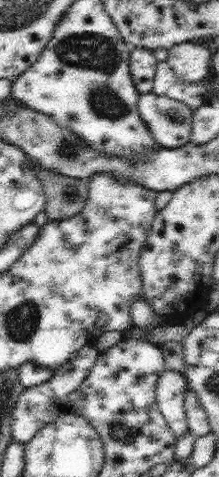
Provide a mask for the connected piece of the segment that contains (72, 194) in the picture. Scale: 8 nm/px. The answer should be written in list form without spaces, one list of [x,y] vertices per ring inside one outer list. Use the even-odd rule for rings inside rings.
[[[28,159],[41,181],[45,193],[45,209],[50,220],[76,215],[84,206],[89,194],[89,180],[63,176],[41,168],[37,161]]]

